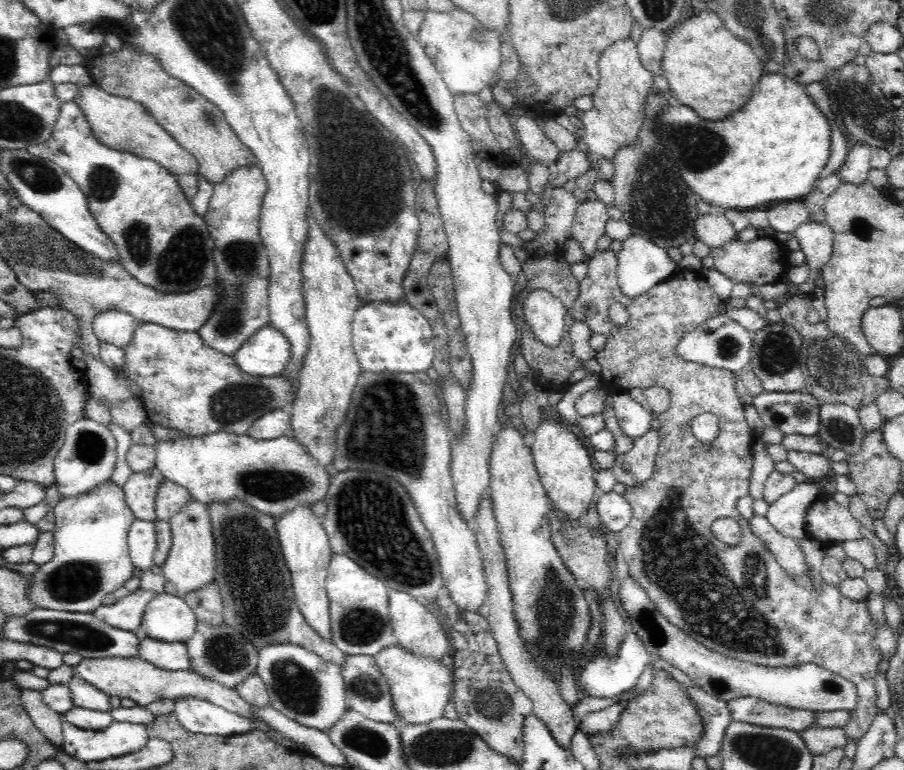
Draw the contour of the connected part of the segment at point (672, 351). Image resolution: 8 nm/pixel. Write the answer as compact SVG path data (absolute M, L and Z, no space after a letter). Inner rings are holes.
M611 248L596 251L587 263L588 273L581 280L580 298L576 300L574 308L570 308L568 315L572 320L584 321L592 334L604 334L608 339L606 347L598 351L595 357L601 364L600 376L605 389L613 394L620 390L647 389L656 385L665 388L671 396L670 409L656 416L660 421L657 430L660 446L654 458L652 474L648 480L630 486L623 494L630 503L633 517L626 528L619 532L616 554L626 561L630 577L646 591L658 612L706 648L760 666L790 667L800 662L813 662L853 682L859 699L851 719L842 727L850 739L864 736L879 710L874 678L883 656L873 645L879 622L873 619L865 600L856 602L846 598L840 592L841 584L828 584L822 578L816 587L813 577L809 575L810 569L798 576L787 574L762 540L751 531L748 521L736 510L736 500L748 495L754 440L745 418L745 405L737 393L736 375L724 368L714 371L712 367L682 360L676 353L680 340L688 332L720 314L722 299L710 289L707 280L694 276L694 272L680 272L678 278L660 282L640 296L630 298L622 293L618 281L617 254ZM614 302L626 308L629 315L626 324L618 325L610 321L610 306ZM592 306L596 314L586 316L585 310ZM704 412L710 412L720 420L717 440L709 447L700 445L691 430L692 418ZM719 518L732 518L738 523L740 540L734 546L724 546L713 533L712 523ZM744 556L746 576L740 576L740 564L744 572Z

